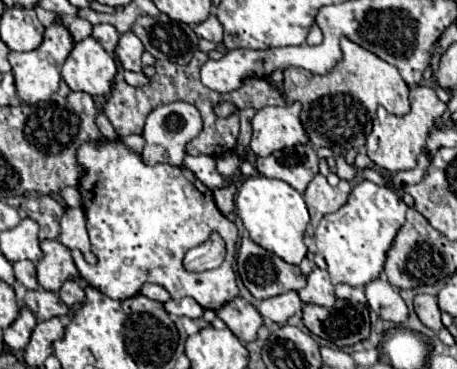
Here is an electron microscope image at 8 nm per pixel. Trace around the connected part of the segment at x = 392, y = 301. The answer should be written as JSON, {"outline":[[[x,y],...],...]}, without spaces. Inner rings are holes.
{"outline":[[[376,278],[366,284],[364,288],[368,306],[382,318],[394,324],[404,324],[408,318],[408,308],[400,298],[398,290],[394,290],[386,280]]]}

